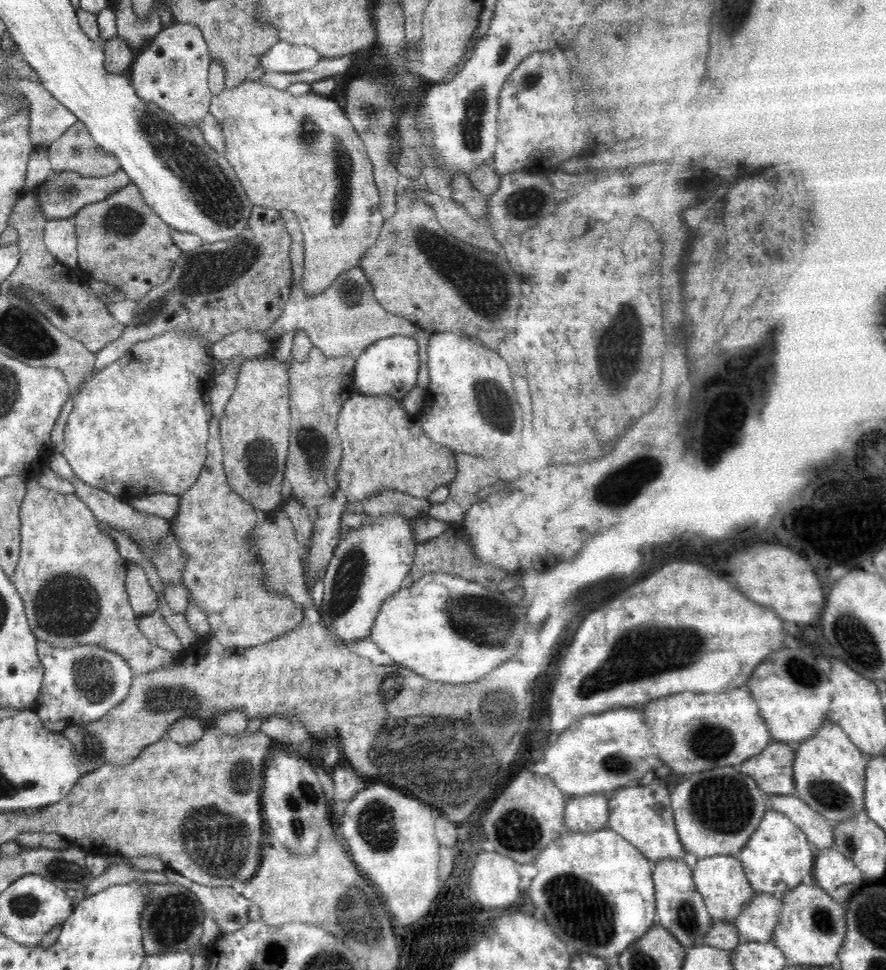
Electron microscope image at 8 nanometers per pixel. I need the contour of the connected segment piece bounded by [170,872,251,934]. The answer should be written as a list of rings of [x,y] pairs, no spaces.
[[[176,872],[170,874],[175,885],[191,890],[204,908],[212,912],[225,934],[232,934],[248,924],[248,906],[251,902],[236,893],[232,886],[202,886]]]

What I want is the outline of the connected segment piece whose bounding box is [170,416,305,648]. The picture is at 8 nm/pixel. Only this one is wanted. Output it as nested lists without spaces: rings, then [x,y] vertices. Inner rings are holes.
[[[212,417],[210,438],[207,444],[208,456],[198,480],[180,495],[179,508],[171,520],[171,530],[180,541],[180,547],[187,558],[183,584],[188,592],[188,604],[193,604],[209,615],[210,637],[218,639],[224,647],[252,648],[282,636],[285,632],[294,630],[305,619],[305,610],[287,596],[279,596],[266,589],[266,575],[262,561],[254,549],[251,532],[257,525],[255,508],[244,500],[244,497],[228,487],[228,477],[224,471],[224,453],[220,441],[220,421]]]

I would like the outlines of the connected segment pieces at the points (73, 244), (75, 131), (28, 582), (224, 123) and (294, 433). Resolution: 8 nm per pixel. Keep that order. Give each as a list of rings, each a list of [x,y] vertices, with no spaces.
[[[56,218],[45,224],[44,236],[47,249],[57,261],[74,269],[78,264],[77,236],[71,218]]]
[[[78,120],[49,146],[48,153],[52,173],[70,171],[86,178],[94,178],[110,176],[121,168],[117,158],[98,146],[88,128]]]
[[[27,479],[27,491],[19,510],[21,552],[12,582],[24,601],[32,633],[39,641],[60,648],[89,644],[122,655],[133,673],[155,671],[182,662],[184,653],[172,653],[149,642],[139,629],[128,593],[126,592],[127,564],[120,556],[116,542],[102,531],[100,521],[90,507],[74,494],[62,494],[44,488],[38,479]]]
[[[254,80],[233,90],[225,88],[222,95],[214,95],[210,113],[217,118],[226,139],[224,156],[236,170],[252,204],[280,212],[290,209],[297,216],[305,246],[301,286],[306,296],[314,298],[322,294],[341,272],[358,266],[362,255],[376,244],[384,215],[368,151],[338,102],[313,91],[293,96],[267,86],[262,80]]]
[[[313,347],[308,358],[303,362],[292,359],[288,366],[289,371],[289,405],[290,405],[290,436],[289,453],[287,456],[285,478],[291,486],[291,496],[298,501],[306,498],[316,498],[319,503],[332,499],[332,494],[338,488],[336,475],[341,463],[343,448],[339,432],[337,431],[338,414],[352,389],[352,372],[355,366],[354,358],[350,355],[330,358],[322,351]]]

